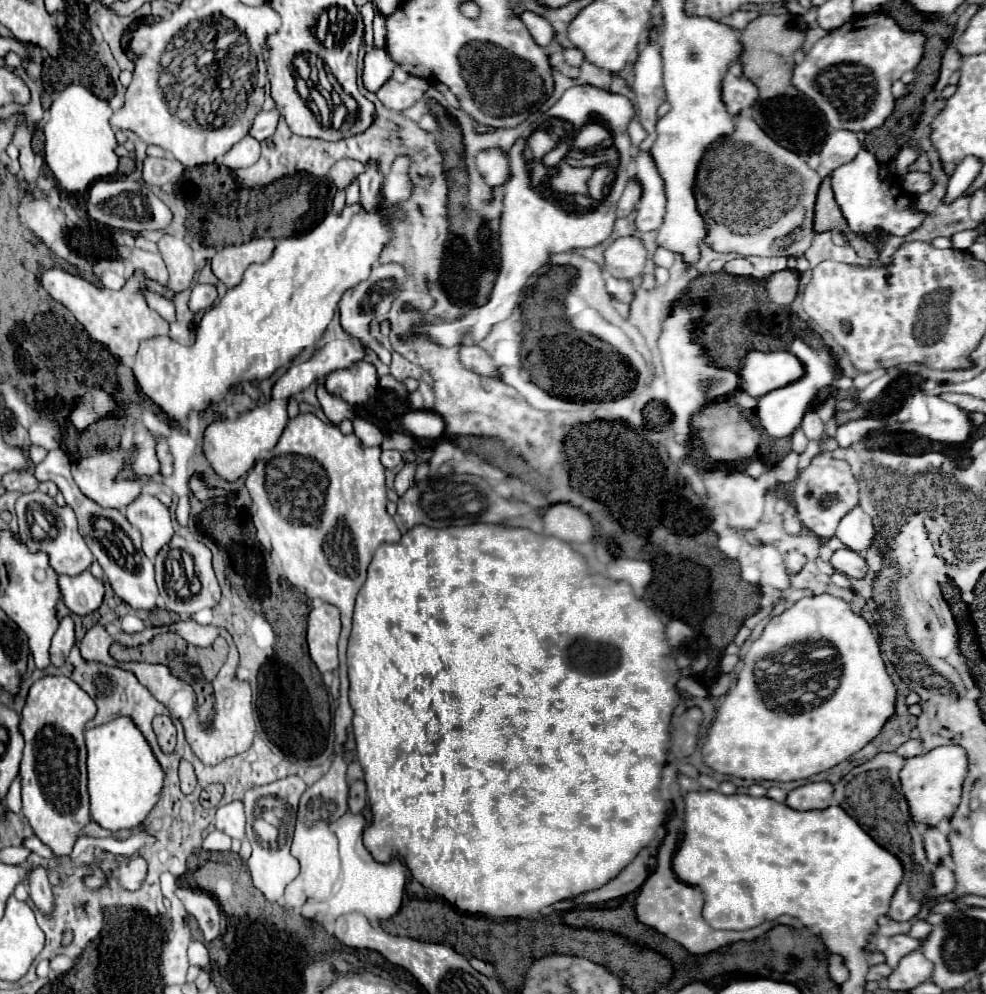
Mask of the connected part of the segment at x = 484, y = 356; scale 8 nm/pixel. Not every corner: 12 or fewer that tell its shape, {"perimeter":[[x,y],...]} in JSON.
{"perimeter":[[465,345],[461,363],[485,377],[501,377],[491,355],[479,345]]}

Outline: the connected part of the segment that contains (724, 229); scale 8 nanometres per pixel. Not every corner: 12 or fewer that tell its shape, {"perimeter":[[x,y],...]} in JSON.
{"perimeter":[[747,113],[703,157],[715,251],[801,257],[821,177]]}

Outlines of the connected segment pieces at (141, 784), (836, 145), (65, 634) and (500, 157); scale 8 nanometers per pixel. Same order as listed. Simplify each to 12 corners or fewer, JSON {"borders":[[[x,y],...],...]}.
{"borders":[[[131,717],[85,731],[91,819],[139,825],[165,777]],[[833,131],[821,149],[827,171],[853,161],[863,143],[853,131]],[[63,617],[51,641],[51,663],[63,665],[75,645],[75,623]],[[499,149],[477,155],[477,167],[487,185],[509,179],[507,157]]]}

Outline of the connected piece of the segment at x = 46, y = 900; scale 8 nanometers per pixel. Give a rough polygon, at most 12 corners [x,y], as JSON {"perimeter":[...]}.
{"perimeter":[[35,867],[27,879],[35,907],[49,917],[55,899],[47,871]]}

